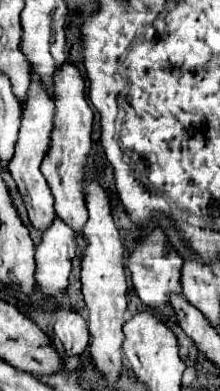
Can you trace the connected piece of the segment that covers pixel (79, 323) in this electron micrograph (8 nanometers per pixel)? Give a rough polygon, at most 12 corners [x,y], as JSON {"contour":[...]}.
{"contour":[[57,311],[55,335],[65,357],[89,345],[87,323],[77,311]]}

